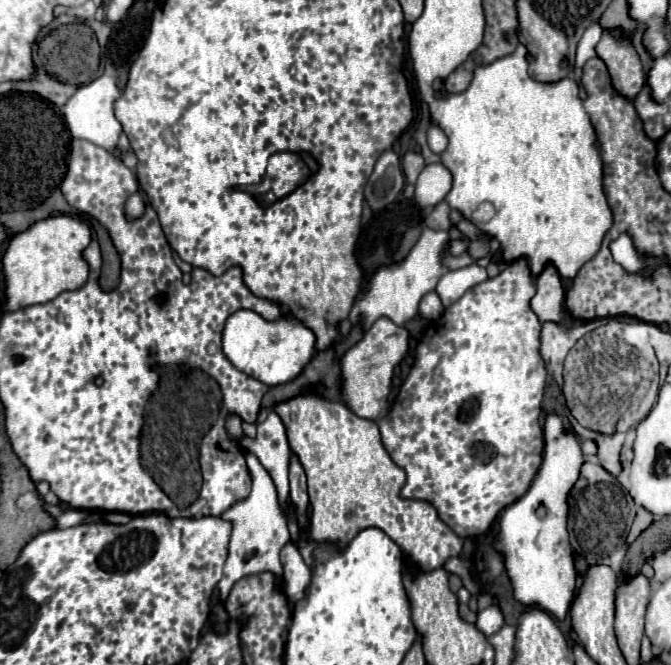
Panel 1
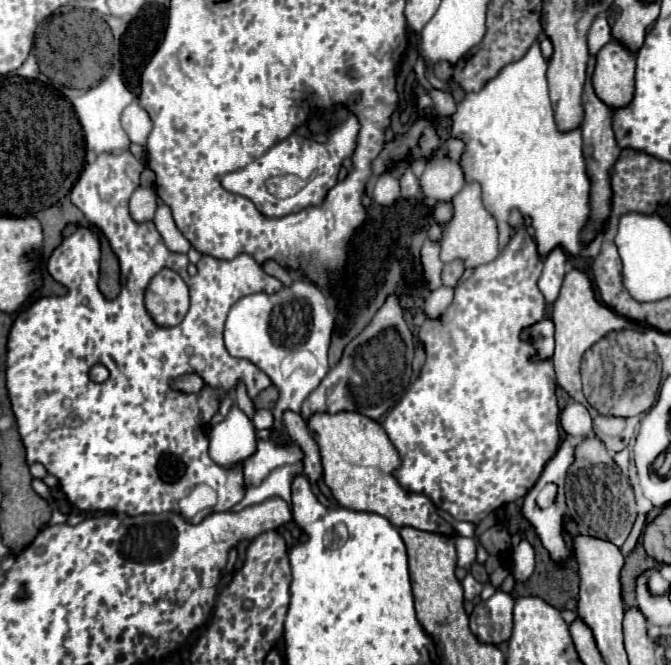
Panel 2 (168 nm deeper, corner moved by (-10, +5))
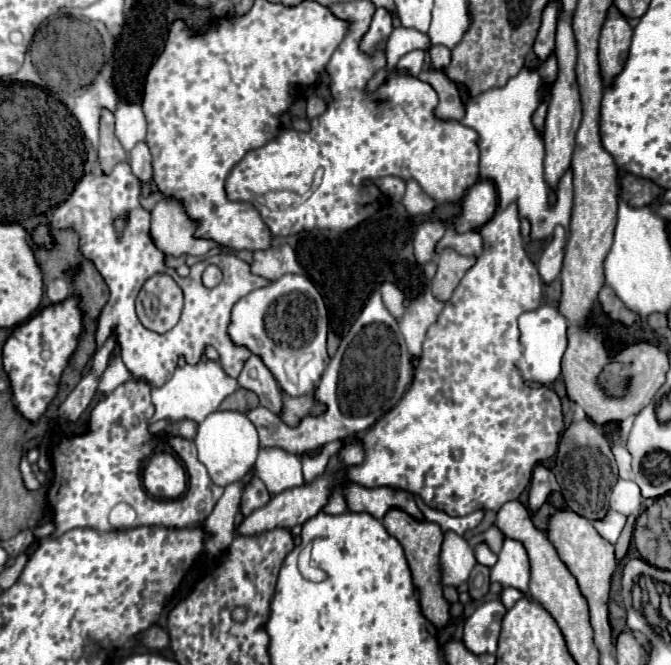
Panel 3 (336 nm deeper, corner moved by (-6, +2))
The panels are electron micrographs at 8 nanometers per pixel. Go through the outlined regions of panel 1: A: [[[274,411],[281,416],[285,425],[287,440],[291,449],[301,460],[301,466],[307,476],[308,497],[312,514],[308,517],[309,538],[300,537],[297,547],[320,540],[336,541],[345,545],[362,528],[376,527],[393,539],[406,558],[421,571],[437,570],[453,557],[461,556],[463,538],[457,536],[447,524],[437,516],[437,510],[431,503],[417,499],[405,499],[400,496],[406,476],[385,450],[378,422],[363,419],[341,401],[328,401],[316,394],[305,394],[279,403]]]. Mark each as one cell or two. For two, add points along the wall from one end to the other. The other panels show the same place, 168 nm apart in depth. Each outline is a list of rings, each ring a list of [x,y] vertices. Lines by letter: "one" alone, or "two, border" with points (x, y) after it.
A: one

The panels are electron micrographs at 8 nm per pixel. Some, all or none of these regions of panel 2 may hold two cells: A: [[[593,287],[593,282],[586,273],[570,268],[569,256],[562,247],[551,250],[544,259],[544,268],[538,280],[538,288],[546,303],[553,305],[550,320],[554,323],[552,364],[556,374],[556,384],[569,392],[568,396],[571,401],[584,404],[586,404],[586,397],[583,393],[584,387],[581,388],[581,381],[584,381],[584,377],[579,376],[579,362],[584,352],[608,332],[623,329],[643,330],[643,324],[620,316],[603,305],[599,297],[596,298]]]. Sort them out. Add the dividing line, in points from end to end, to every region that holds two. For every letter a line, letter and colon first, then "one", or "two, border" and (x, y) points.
A: two, border (569, 267), (562, 279), (560, 290), (553, 304)

